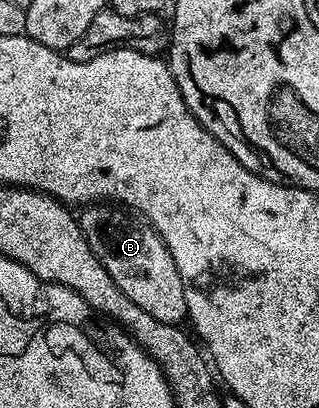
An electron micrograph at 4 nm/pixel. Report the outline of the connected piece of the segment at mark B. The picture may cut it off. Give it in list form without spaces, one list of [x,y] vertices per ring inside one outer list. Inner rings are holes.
[[[110,201],[83,206],[81,211],[77,221],[84,237],[92,253],[108,269],[108,277],[120,285],[124,297],[136,301],[144,313],[152,313],[156,321],[181,324],[187,318],[184,281],[180,269],[176,269],[176,261],[172,261],[172,253],[168,253],[168,245],[164,245],[153,227],[133,210]]]

